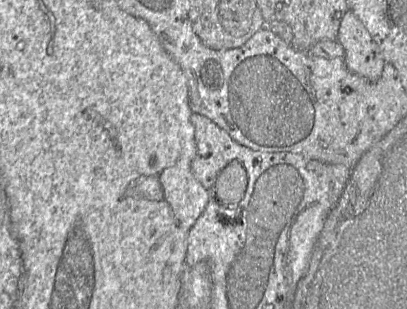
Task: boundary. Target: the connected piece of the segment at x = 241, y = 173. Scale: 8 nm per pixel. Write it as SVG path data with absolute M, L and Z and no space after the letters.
M238 163L228 165L216 182L217 194L226 205L238 204L245 195L248 184L246 170Z

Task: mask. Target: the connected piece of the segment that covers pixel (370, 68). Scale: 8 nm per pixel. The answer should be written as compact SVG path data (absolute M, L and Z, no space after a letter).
M352 11L343 16L337 41L344 48L344 60L350 71L370 81L381 77L385 65L382 52Z

